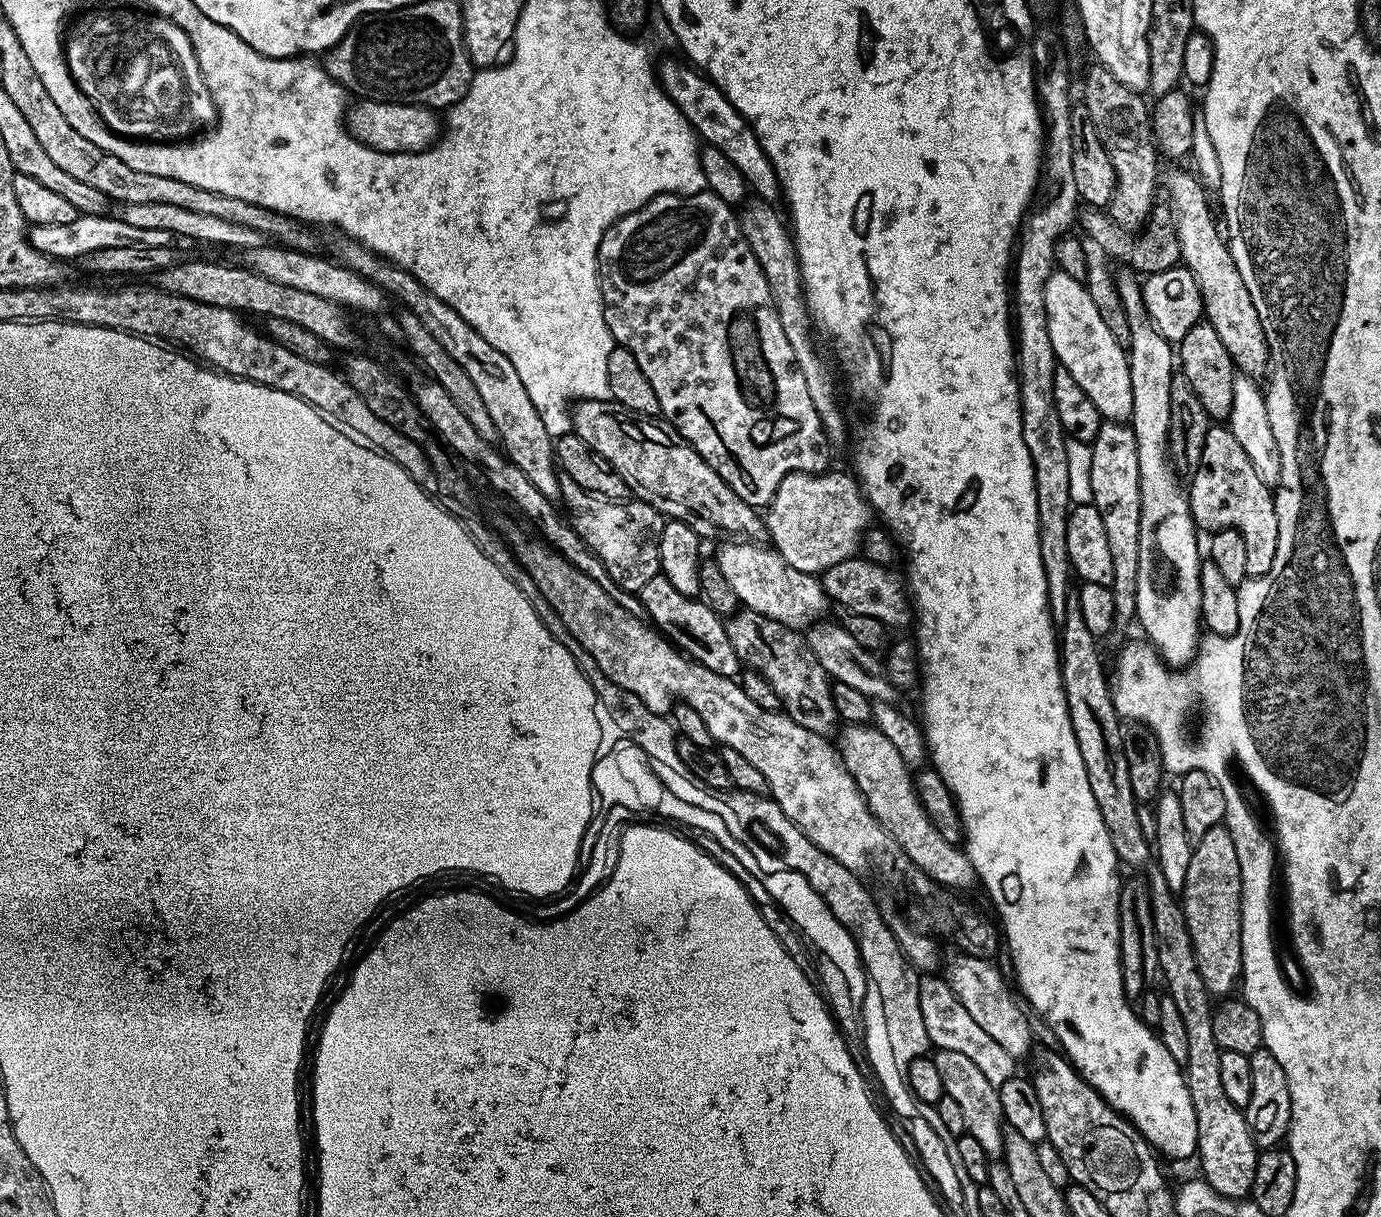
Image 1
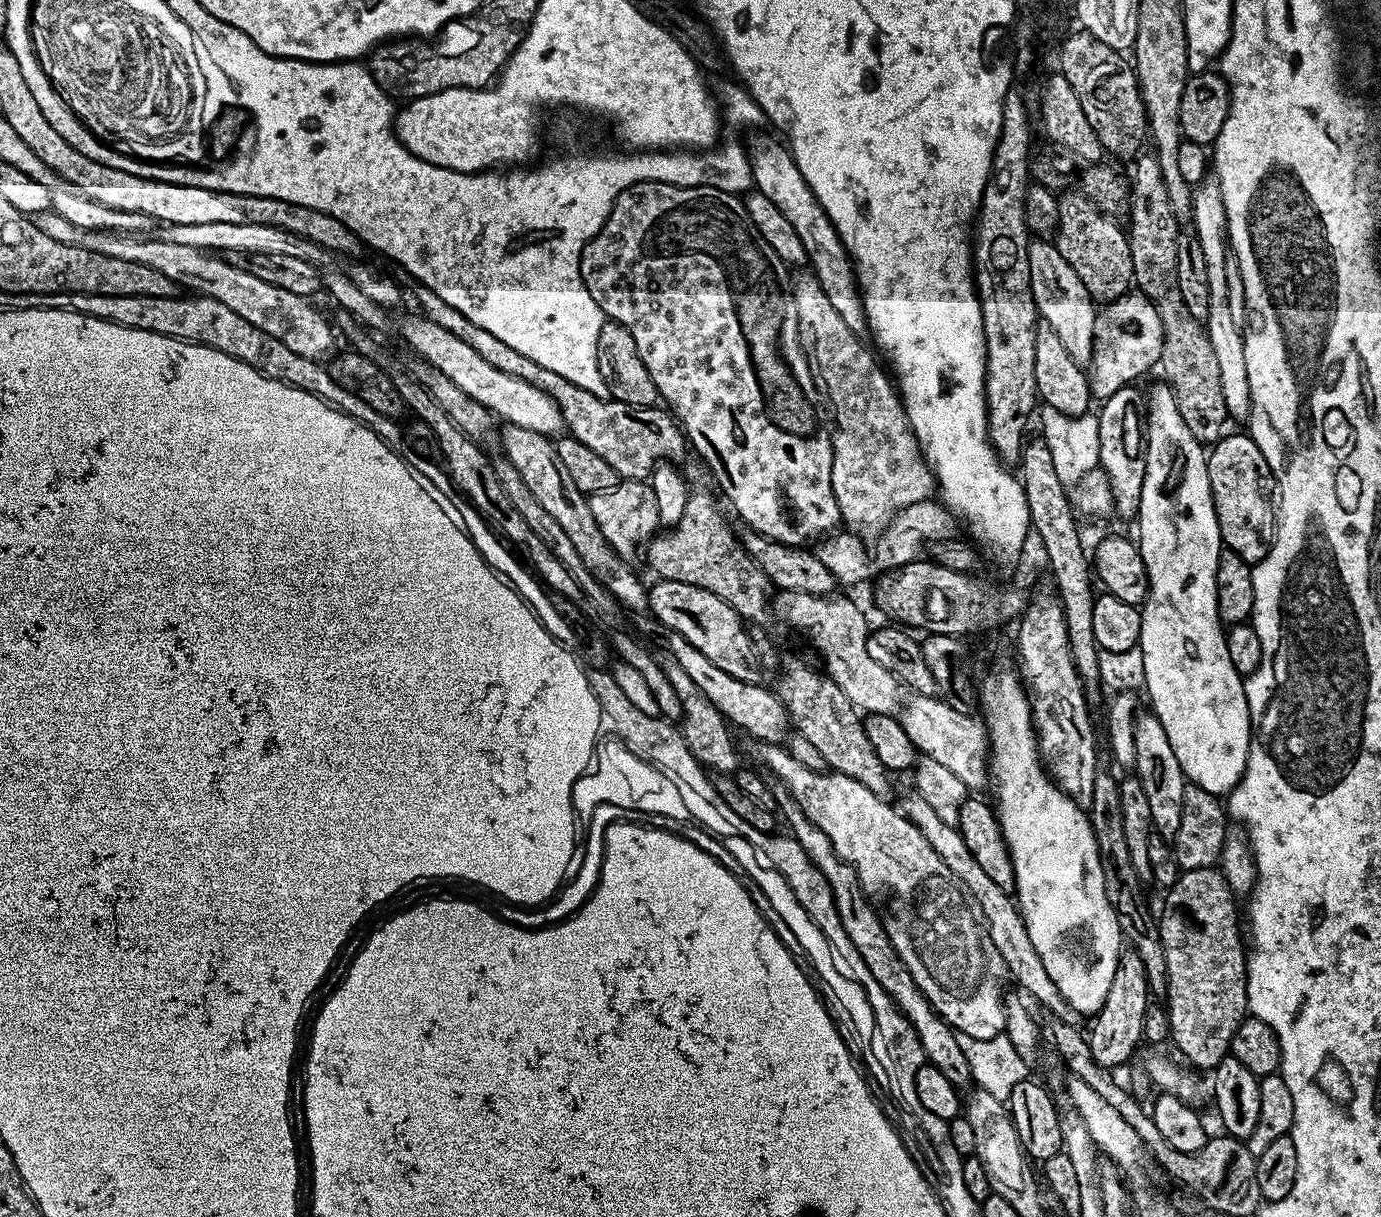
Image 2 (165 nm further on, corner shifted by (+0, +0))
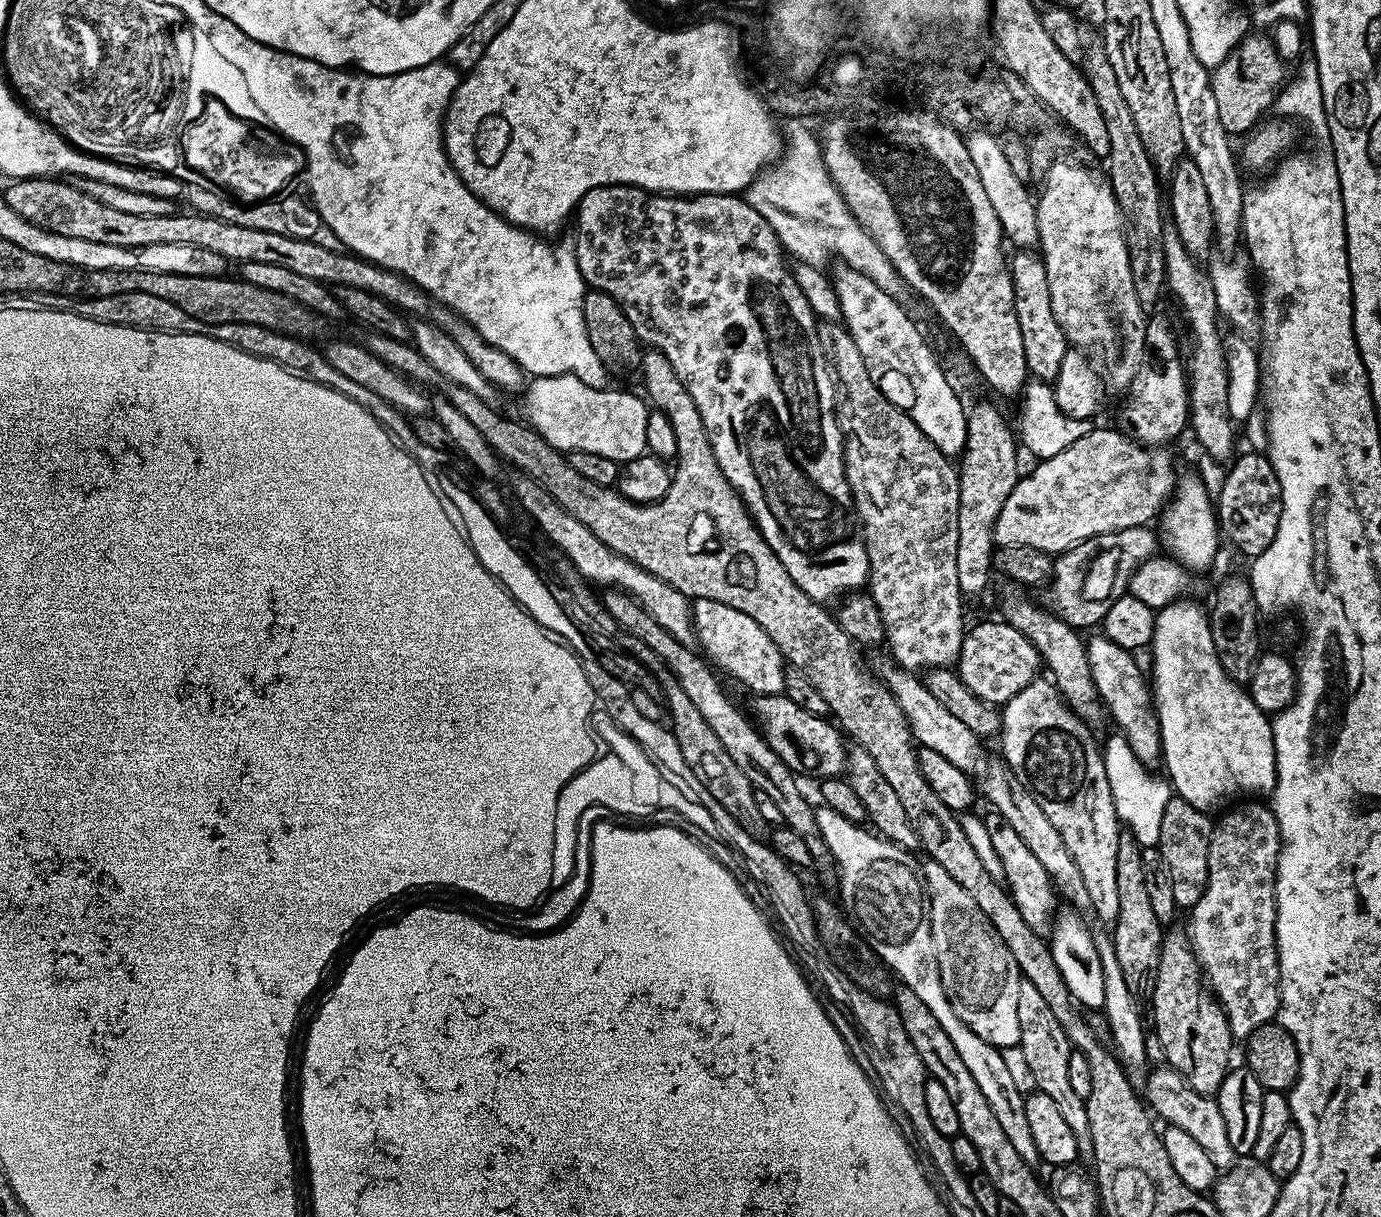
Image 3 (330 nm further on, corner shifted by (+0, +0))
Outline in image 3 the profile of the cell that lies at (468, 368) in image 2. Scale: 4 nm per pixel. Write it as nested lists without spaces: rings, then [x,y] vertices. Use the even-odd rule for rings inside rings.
[[[571,374],[537,376],[523,393],[527,423],[547,444],[565,454],[602,454],[602,458],[617,462],[645,455],[649,405],[632,392],[611,392],[610,389],[608,386],[595,388]]]

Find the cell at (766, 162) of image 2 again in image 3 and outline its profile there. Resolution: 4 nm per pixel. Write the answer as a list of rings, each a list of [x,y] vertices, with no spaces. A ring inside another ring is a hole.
[[[837,263],[832,273],[833,288],[838,294],[840,315],[845,328],[854,338],[854,344],[861,351],[862,360],[868,369],[871,381],[879,388],[887,400],[896,408],[907,412],[911,420],[934,442],[943,456],[956,458],[966,446],[966,426],[968,412],[966,404],[960,401],[958,393],[952,389],[947,374],[942,370],[933,350],[928,346],[923,334],[918,330],[909,314],[900,306],[901,301],[888,294],[868,275],[860,273],[845,263]]]

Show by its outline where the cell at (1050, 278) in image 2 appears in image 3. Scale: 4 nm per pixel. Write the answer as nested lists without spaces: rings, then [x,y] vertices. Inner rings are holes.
[[[976,130],[967,137],[970,162],[974,162],[974,170],[978,170],[978,178],[982,182],[982,190],[986,190],[986,198],[990,198],[990,206],[994,206],[994,214],[998,214],[1001,233],[1020,250],[1032,250],[1040,243],[1038,234],[1038,218],[1036,217],[1036,200],[1027,192],[1025,181],[1019,180],[1010,170],[1010,162],[1006,162],[1006,154],[1002,154],[1002,146],[995,135]]]

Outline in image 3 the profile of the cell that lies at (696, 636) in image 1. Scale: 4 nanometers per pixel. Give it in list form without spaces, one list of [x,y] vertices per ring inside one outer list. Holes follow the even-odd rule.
[[[698,600],[692,604],[692,624],[696,627],[699,647],[704,647],[703,655],[725,677],[733,676],[756,696],[779,696],[785,691],[784,655],[780,653],[770,634],[766,634],[766,630],[762,630],[762,626],[758,626],[758,622],[750,618],[750,614],[742,614],[742,610],[734,610],[734,606],[726,606],[722,602]]]

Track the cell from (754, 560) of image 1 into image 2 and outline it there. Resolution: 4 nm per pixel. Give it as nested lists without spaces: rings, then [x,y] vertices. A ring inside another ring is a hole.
[[[794,590],[779,591],[773,599],[773,609],[794,628],[808,635],[808,640],[824,659],[823,671],[838,684],[853,706],[861,713],[899,713],[902,708],[902,685],[890,675],[866,650],[870,623],[864,612],[852,600],[832,600],[831,595],[815,596]]]

